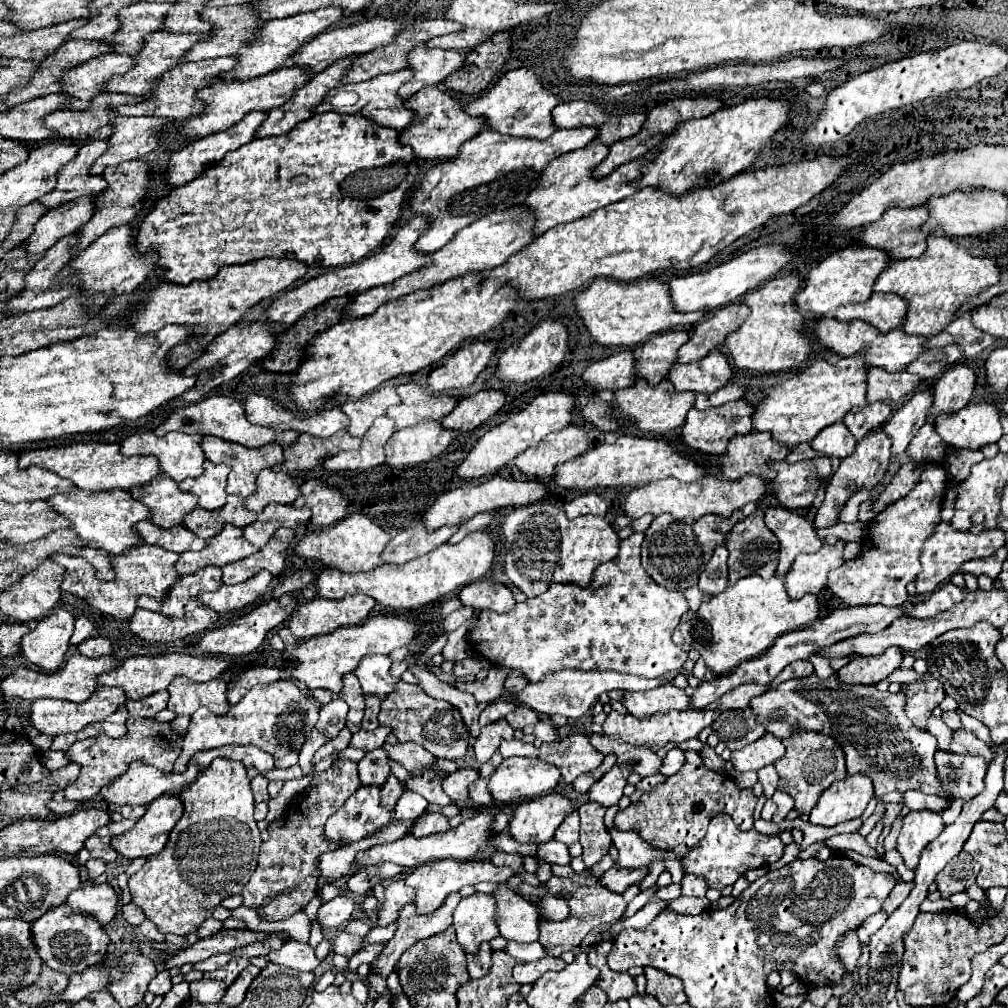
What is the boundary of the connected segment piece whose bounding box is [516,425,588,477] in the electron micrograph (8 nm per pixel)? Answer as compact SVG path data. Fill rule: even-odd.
M568 425L556 433L550 433L542 439L542 443L538 443L536 447L530 447L528 451L524 451L522 455L516 457L516 467L526 473L526 475L532 475L532 477L552 477L554 475L554 467L558 463L566 463L566 461L572 461L576 457L580 457L582 453L588 451L588 437L584 435L582 429L574 427L574 425Z

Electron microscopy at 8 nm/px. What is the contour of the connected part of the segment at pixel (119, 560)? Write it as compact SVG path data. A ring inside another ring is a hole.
M142 543L140 547L132 547L132 551L124 551L124 555L110 555L112 571L116 571L116 579L112 583L96 579L96 571L92 571L92 565L82 557L56 555L52 559L66 569L60 589L64 589L72 595L78 595L86 601L92 601L94 609L100 609L102 613L108 613L116 619L130 619L134 615L138 595L152 595L162 601L162 597L166 595L170 585L180 579L180 575L174 569L178 555L164 551L156 545L146 545L146 543Z

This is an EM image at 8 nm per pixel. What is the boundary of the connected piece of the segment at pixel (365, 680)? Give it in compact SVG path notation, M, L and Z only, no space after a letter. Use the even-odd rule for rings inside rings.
M368 655L360 661L354 673L364 693L374 693L380 699L384 699L398 683L398 679L394 679L388 671L390 671L390 659L386 655Z

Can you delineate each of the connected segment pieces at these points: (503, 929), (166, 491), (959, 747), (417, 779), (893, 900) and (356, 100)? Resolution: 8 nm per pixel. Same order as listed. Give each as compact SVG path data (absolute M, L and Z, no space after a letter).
M498 887L494 891L494 897L498 901L496 921L500 927L500 935L516 943L538 941L540 937L538 909L518 893L508 891L506 887Z
M160 473L148 487L132 487L132 497L150 509L150 521L162 529L180 525L184 515L198 505L192 493L178 489L178 483Z
M964 727L954 731L950 751L960 753L960 755L980 755L986 759L986 763L992 761L992 749L984 741L980 741L972 731L966 731Z
M424 769L420 775L410 777L404 783L406 789L422 795L428 803L438 803L438 805L448 805L450 799L442 791L442 773L434 769Z
M896 881L896 889L892 889L892 893L888 895L888 899L884 901L882 911L884 911L886 915L890 915L890 913L908 897L908 893L912 891L912 887L914 887L912 881Z
M406 67L402 71L396 71L396 73L390 73L390 75L378 75L374 79L368 79L368 81L340 85L340 87L328 91L324 103L320 103L316 107L316 113L326 113L326 111L362 113L364 117L370 117L378 125L404 129L404 127L408 127L408 123L412 123L412 119L416 119L416 113L408 111L408 107L404 107L404 99L398 95L400 85L404 85L408 79L412 79L412 69L410 67Z

